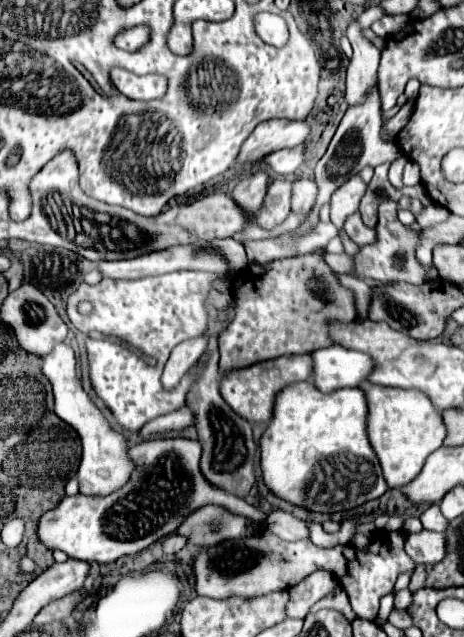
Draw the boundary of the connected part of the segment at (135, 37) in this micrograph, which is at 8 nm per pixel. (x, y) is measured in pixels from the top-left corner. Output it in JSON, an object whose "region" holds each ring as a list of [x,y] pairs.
{"region":[[[136,26],[136,28],[126,28],[114,36],[118,48],[122,50],[138,50],[146,40],[148,40],[148,28],[146,26]]]}

